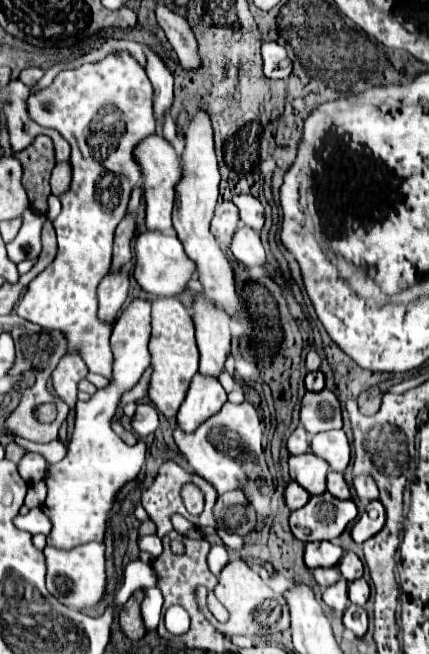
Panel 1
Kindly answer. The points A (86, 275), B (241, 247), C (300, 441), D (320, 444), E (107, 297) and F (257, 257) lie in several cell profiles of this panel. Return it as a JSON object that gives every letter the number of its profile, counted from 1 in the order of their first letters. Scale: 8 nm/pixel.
{"A":1,"B":2,"C":3,"D":4,"E":5,"F":2}

